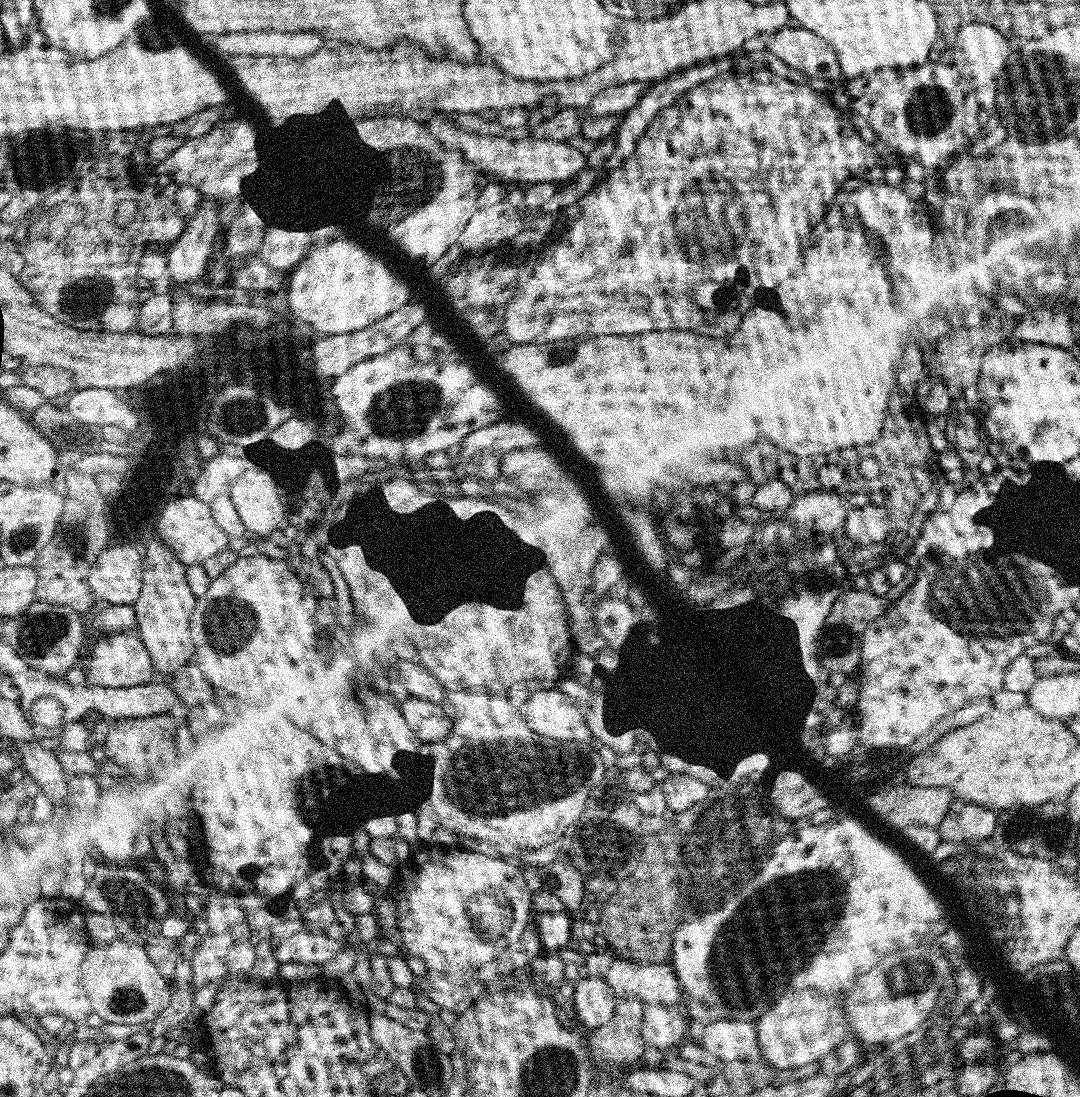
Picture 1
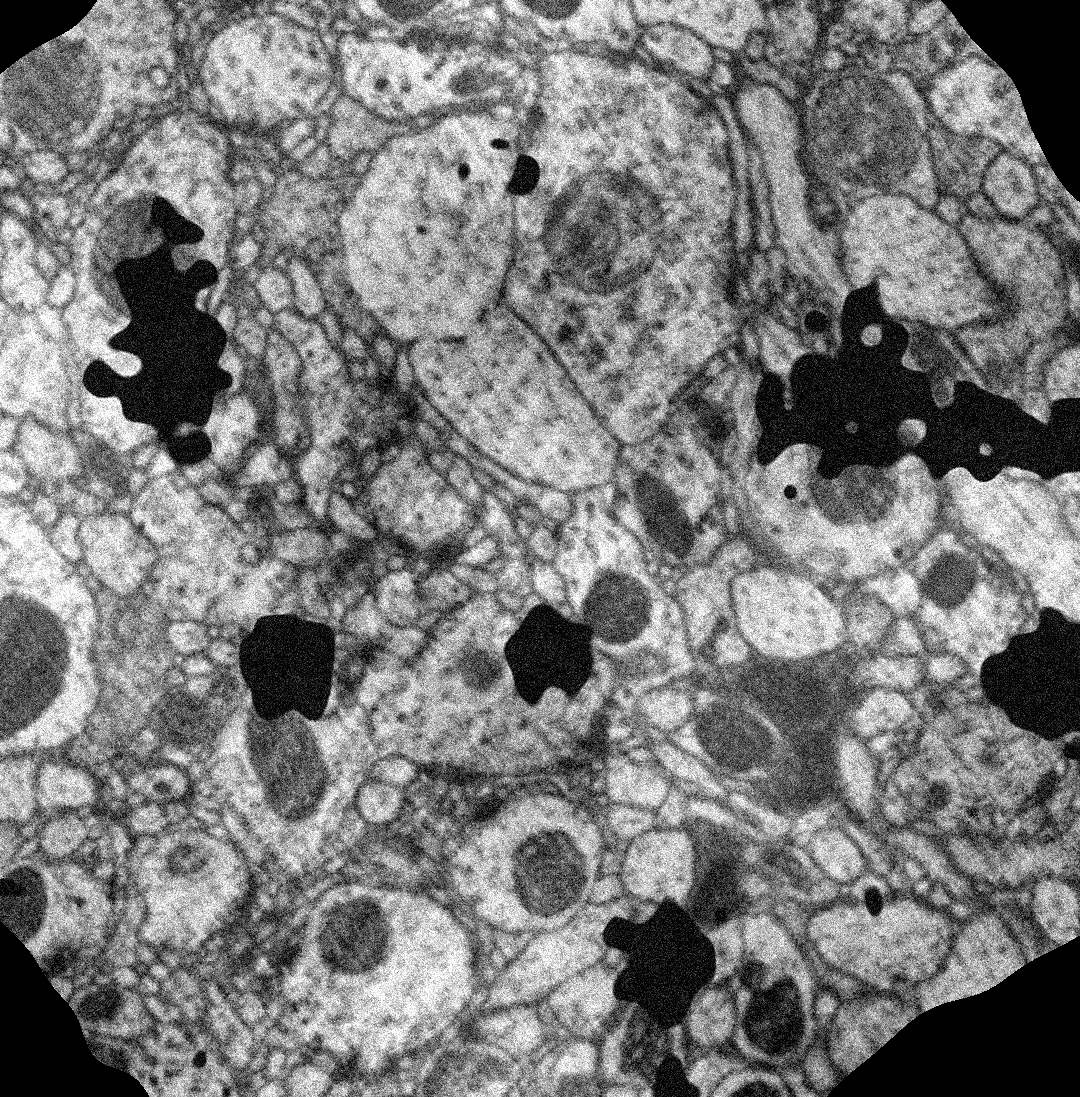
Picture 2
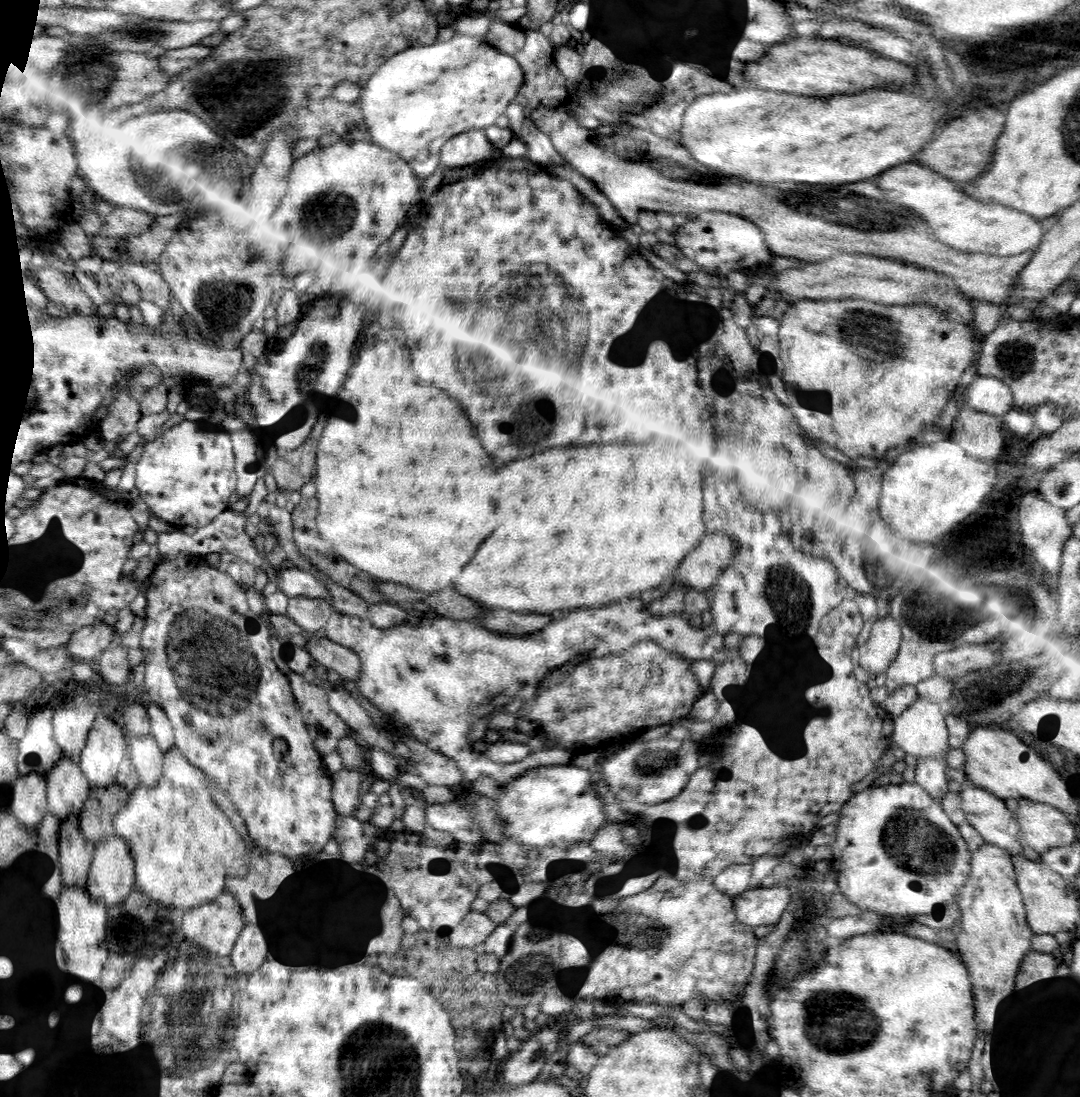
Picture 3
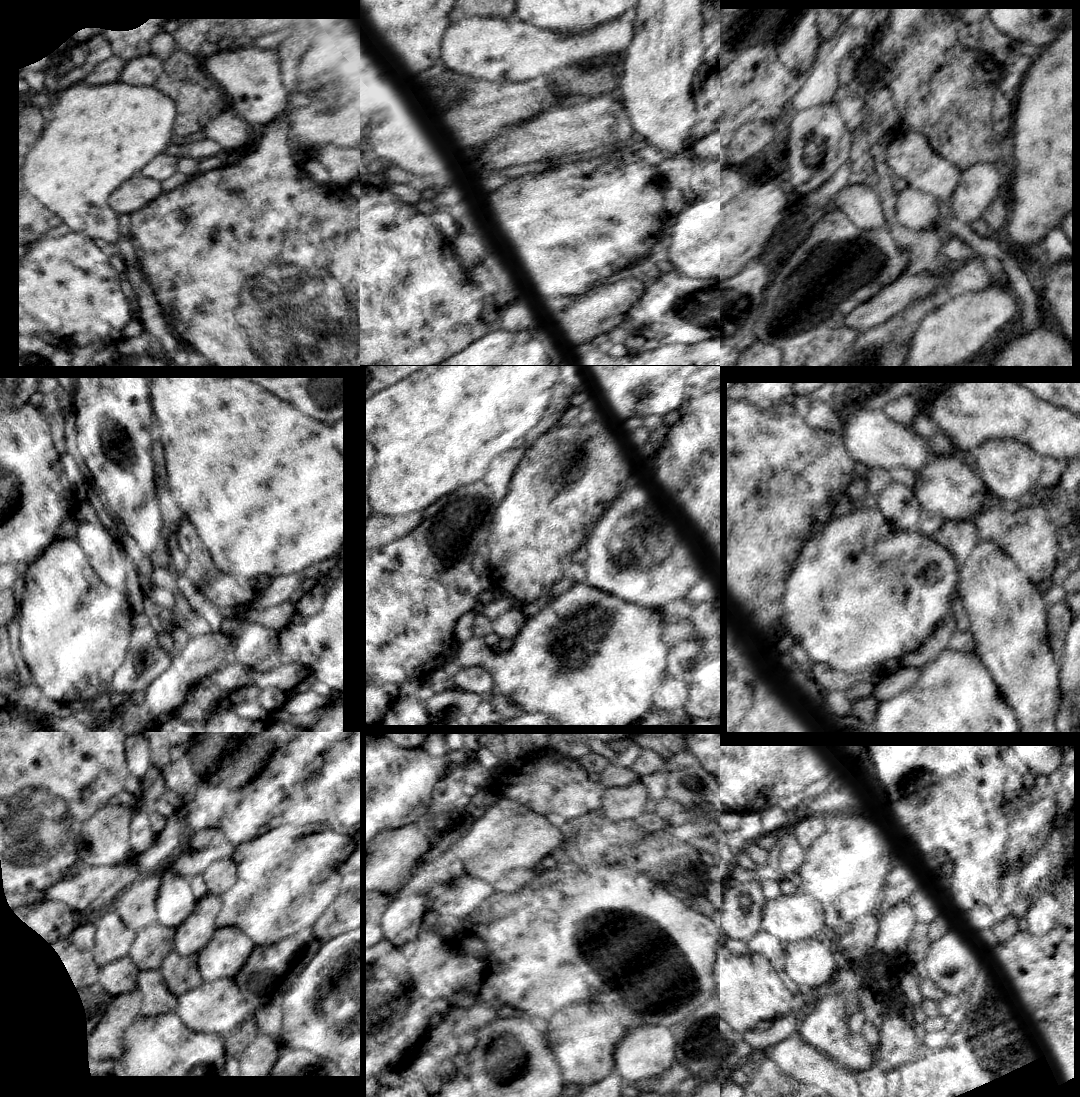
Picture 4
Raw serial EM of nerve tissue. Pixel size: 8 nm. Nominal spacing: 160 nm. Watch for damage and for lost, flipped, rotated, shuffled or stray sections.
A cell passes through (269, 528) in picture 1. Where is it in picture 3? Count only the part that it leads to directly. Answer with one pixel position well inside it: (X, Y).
(921, 730)

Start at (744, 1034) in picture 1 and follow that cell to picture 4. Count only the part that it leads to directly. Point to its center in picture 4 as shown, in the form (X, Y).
(647, 1051)

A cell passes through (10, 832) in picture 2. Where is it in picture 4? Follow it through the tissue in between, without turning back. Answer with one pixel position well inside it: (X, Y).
(793, 1055)

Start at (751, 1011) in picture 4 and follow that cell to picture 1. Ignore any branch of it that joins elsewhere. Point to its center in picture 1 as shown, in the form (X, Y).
(663, 1028)

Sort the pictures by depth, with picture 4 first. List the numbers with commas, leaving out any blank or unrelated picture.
4, 3, 2, 1

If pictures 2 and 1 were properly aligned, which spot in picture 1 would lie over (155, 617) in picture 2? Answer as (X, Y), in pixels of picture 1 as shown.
(721, 808)

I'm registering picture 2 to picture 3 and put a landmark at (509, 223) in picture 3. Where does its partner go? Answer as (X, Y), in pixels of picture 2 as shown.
(664, 138)

